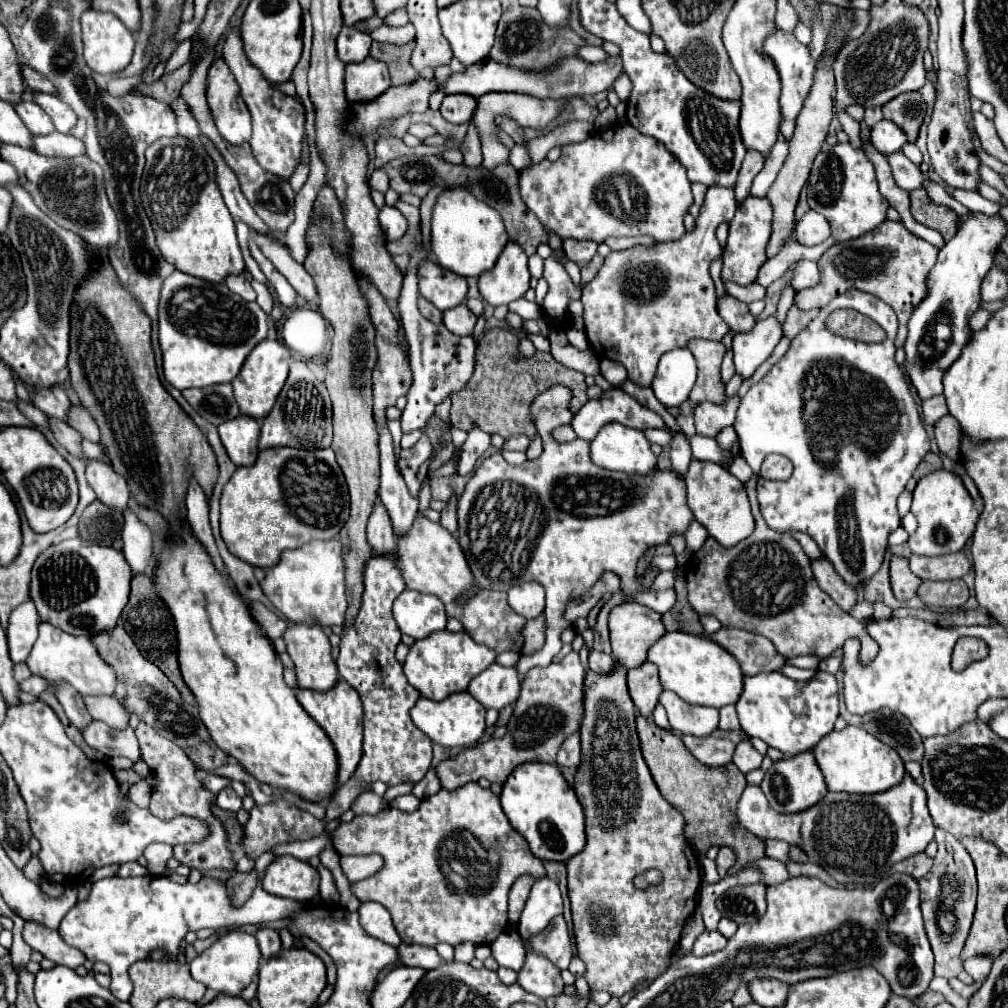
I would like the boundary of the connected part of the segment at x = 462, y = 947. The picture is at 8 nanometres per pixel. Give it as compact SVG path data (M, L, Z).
M464 942L464 944L458 944L454 948L454 960L456 962L464 962L464 964L470 964L472 958L474 958L474 950L476 946L472 942Z

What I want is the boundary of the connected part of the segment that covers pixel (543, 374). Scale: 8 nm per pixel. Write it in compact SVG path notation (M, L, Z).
M498 326L484 332L476 348L476 364L470 382L458 394L450 396L450 422L454 428L470 430L472 426L478 426L480 430L488 434L500 434L502 438L524 434L532 440L536 436L536 424L530 406L538 394L542 394L554 384L560 384L572 390L572 400L568 406L572 414L576 414L582 408L582 404L586 404L588 396L584 374L562 366L550 356L550 352L536 352L532 358L516 356L518 340L520 336L510 328Z

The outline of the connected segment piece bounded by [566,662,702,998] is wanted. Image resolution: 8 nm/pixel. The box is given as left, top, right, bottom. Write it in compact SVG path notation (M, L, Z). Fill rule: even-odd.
M616 662L616 668L610 672L610 674L594 674L592 670L586 674L586 682L584 682L584 694L586 694L586 700L584 700L584 720L582 720L582 728L580 728L580 740L582 740L582 764L578 766L578 772L576 772L576 782L574 782L574 790L576 790L576 796L582 804L582 810L584 810L584 816L586 816L586 846L580 854L576 854L574 858L568 860L568 896L570 896L570 904L572 904L572 920L574 920L574 942L576 942L576 954L578 958L586 964L586 982L592 990L606 990L610 996L624 996L626 992L634 990L640 982L652 982L654 978L658 978L658 974L662 974L662 970L666 970L666 966L670 966L670 962L674 960L674 950L678 946L678 940L680 940L680 932L686 924L686 920L694 914L696 910L696 896L698 896L698 890L700 890L700 884L702 884L702 878L700 878L700 866L698 866L698 858L694 856L692 848L688 846L688 840L684 836L684 818L682 814L672 808L660 794L660 790L656 788L654 780L652 780L652 774L642 758L642 752L640 752L640 742L638 742L638 732L636 732L636 710L634 710L634 702L628 694L628 686L626 686L626 668L622 664ZM646 870L660 870L664 880L662 884L658 886L650 886L646 890L638 890L634 886L634 878L640 874L640 872L646 872Z

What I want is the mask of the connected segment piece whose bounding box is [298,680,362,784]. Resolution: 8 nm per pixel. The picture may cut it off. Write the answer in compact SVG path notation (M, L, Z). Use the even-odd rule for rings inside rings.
M340 680L328 692L314 692L314 690L298 690L298 702L302 708L318 722L318 726L330 738L336 758L338 758L338 784L344 784L356 770L360 756L362 756L362 702L358 692L344 680Z

